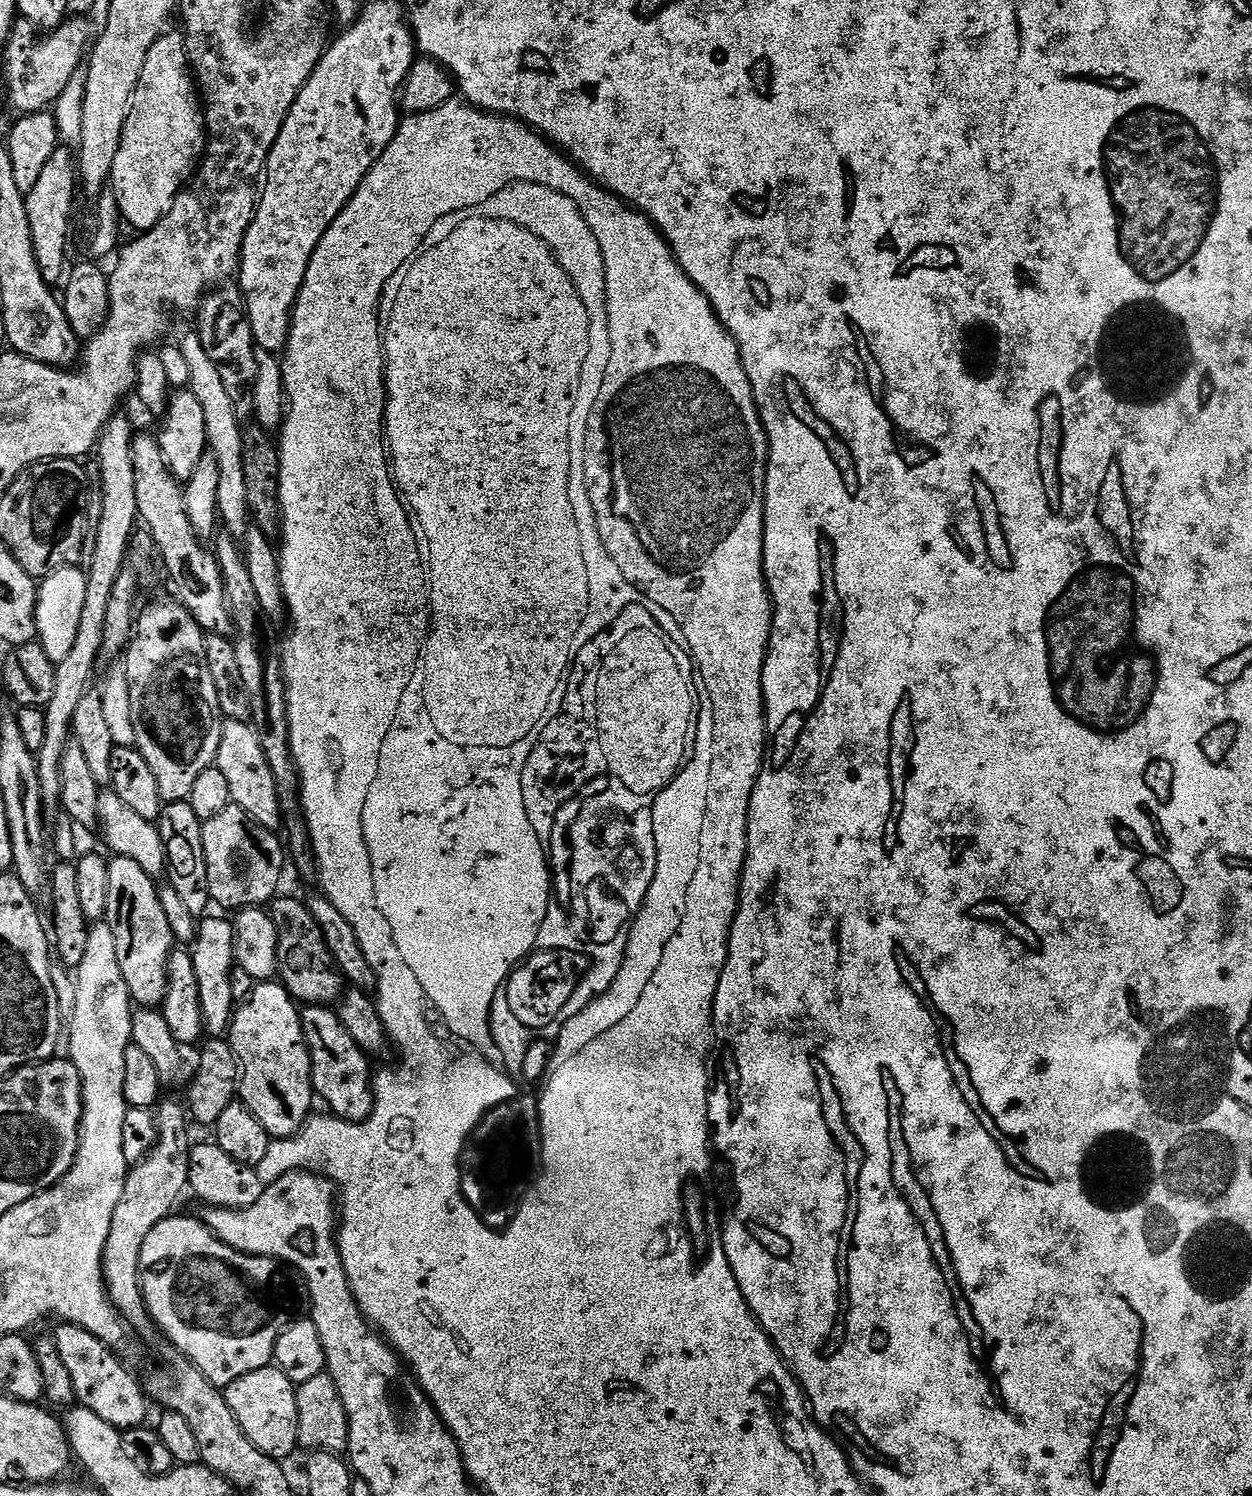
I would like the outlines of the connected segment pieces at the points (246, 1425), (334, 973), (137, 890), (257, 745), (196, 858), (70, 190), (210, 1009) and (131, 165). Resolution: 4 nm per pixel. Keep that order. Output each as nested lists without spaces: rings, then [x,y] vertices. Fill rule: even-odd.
[[[269,1366],[262,1370],[254,1370],[250,1374],[242,1374],[228,1387],[223,1389],[230,1410],[234,1410],[234,1418],[238,1418],[238,1426],[242,1426],[242,1434],[262,1450],[270,1458],[281,1462],[298,1448],[298,1398],[297,1385],[282,1374],[282,1370]]]
[[[280,894],[271,901],[272,921],[278,930],[278,970],[279,983],[301,1005],[323,1004],[332,1006],[339,1001],[346,988],[346,979],[336,965],[334,957],[323,938],[314,914],[305,901],[296,896]]]
[[[112,856],[108,861],[108,869],[110,898],[106,922],[114,930],[114,947],[118,949],[118,966],[122,970],[122,978],[126,978],[128,993],[137,1005],[143,1008],[160,1008],[166,998],[168,958],[174,947],[170,922],[166,922],[166,910],[162,910],[160,888],[157,881],[148,876],[142,866],[138,866],[138,862],[130,862],[130,858],[125,856]]]
[[[228,720],[222,730],[222,742],[218,742],[218,754],[214,765],[226,777],[230,785],[230,798],[254,822],[263,828],[279,829],[282,824],[280,814],[280,799],[274,782],[274,770],[270,770],[270,762],[266,762],[266,753],[262,750],[262,742],[258,742],[258,734],[251,723],[238,720]]]
[[[179,800],[173,804],[165,804],[160,809],[158,827],[168,859],[167,883],[174,890],[178,890],[182,903],[189,908],[190,914],[198,918],[203,917],[212,904],[210,882],[206,874],[206,850],[202,846],[203,823],[198,814],[194,814],[187,800]]]
[[[61,146],[50,154],[34,190],[26,193],[26,214],[30,218],[30,236],[34,238],[34,258],[42,270],[42,278],[53,286],[65,279],[68,264],[68,239],[72,236],[72,211],[76,208],[78,192],[78,160],[73,149]]]
[[[208,914],[199,921],[196,939],[190,945],[194,974],[198,974],[198,995],[202,998],[204,1030],[209,1037],[220,1038],[229,1031],[237,1007],[237,1000],[230,990],[232,969],[236,963],[234,954],[234,923],[224,916]]]
[[[180,30],[172,31],[165,31],[163,36],[158,37],[154,46],[150,46],[150,54],[146,54],[146,66],[142,66],[142,74],[134,90],[132,109],[122,130],[122,142],[118,146],[118,155],[114,158],[110,177],[110,192],[112,188],[116,204],[120,207],[119,219],[125,225],[128,223],[130,227],[137,228],[135,231],[140,234],[149,232],[158,226],[158,222],[162,222],[170,206],[174,206],[176,196],[186,187],[186,181],[197,171],[206,151],[204,109],[190,71],[184,33]]]

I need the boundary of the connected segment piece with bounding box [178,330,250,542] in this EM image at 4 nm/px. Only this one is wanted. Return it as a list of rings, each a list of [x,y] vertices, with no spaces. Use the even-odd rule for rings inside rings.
[[[189,330],[178,340],[179,348],[189,362],[190,378],[187,391],[198,398],[206,417],[206,438],[208,451],[218,458],[218,510],[227,535],[233,536],[237,542],[243,541],[250,527],[250,513],[246,502],[246,474],[242,470],[242,417],[234,410],[234,402],[229,398],[226,386],[218,375],[218,366],[214,366],[214,358],[206,354],[206,346],[202,346],[200,333]]]

